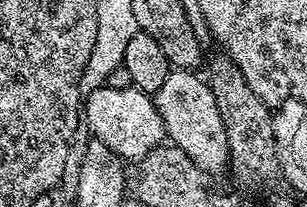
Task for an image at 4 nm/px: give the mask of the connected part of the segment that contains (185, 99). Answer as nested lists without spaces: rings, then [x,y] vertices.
[[[172,69],[166,75],[162,87],[158,87],[154,100],[158,115],[162,115],[167,140],[171,144],[186,151],[186,155],[190,155],[190,159],[194,159],[202,171],[220,175],[223,174],[223,169],[229,168],[226,123],[222,123],[222,115],[218,115],[212,88],[199,72]]]

